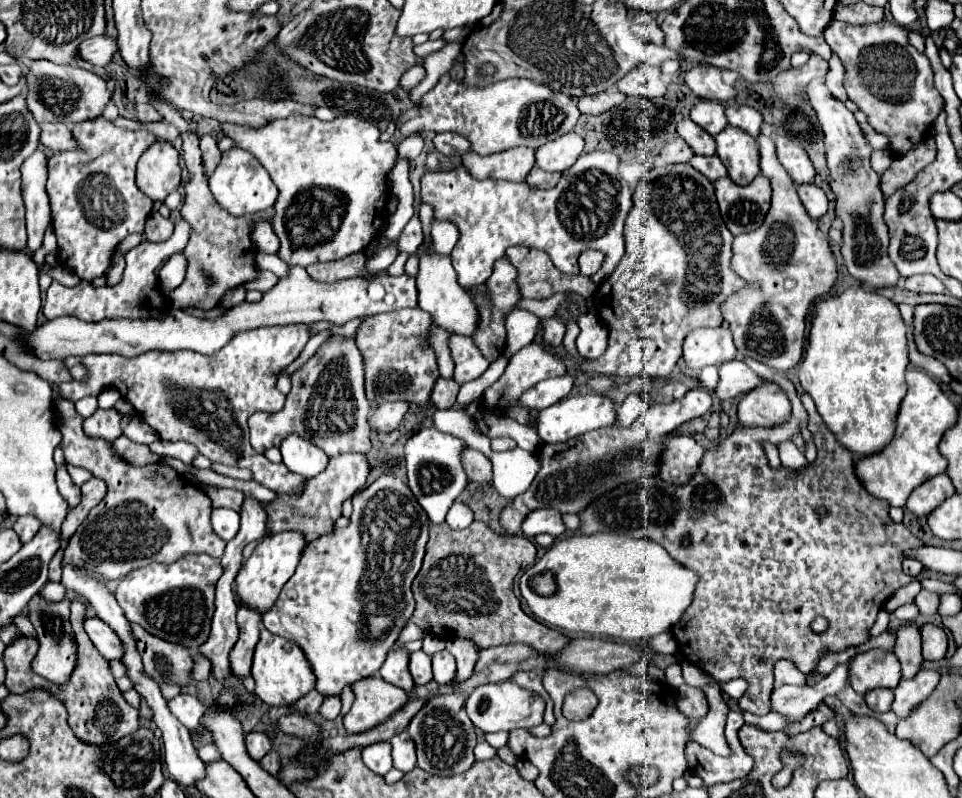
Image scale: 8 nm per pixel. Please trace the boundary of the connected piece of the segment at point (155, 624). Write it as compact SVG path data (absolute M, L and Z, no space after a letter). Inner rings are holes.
M186 554L174 564L152 562L140 570L132 570L132 574L118 584L116 598L124 610L124 616L132 624L142 626L146 632L162 640L182 644L186 648L198 648L210 634L214 586L220 576L222 566L218 558Z

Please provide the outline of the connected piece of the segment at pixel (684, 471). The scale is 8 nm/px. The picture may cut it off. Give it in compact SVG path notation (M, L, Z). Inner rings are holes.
M670 436L660 462L660 478L682 486L698 472L706 448L688 436Z

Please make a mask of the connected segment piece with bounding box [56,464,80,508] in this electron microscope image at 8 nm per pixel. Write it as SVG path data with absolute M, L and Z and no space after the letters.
M60 464L58 470L56 470L56 480L58 480L58 490L60 494L68 500L70 508L74 508L78 502L80 502L80 486L76 486L72 480L70 480L70 474L66 470L66 464Z

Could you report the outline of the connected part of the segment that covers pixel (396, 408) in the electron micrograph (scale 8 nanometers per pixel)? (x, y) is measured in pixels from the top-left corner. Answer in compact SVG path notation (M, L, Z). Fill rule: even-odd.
M400 400L400 402L386 402L382 404L372 416L370 416L370 424L378 430L378 432L390 432L394 428L398 428L398 424L402 422L404 414L410 410L410 402Z

